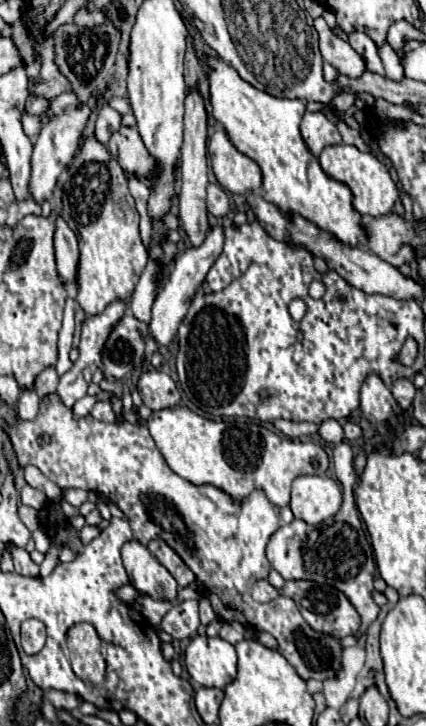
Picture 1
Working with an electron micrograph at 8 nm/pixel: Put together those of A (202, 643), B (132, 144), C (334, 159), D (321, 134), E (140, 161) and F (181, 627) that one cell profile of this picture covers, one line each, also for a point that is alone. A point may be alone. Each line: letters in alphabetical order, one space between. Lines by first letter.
A
B E
C
D
F

